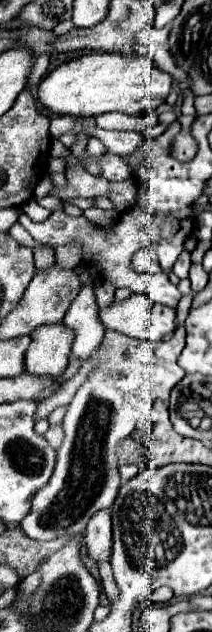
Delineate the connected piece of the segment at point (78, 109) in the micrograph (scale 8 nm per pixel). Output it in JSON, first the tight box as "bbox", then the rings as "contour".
{"bbox":[38,53,172,117],"contour":[[[88,53],[68,63],[62,63],[52,73],[48,73],[42,83],[38,85],[38,103],[50,115],[72,115],[72,117],[96,117],[102,113],[126,113],[126,115],[140,115],[160,107],[170,91],[172,77],[160,73],[152,59],[140,55],[118,55],[118,53]]]}

